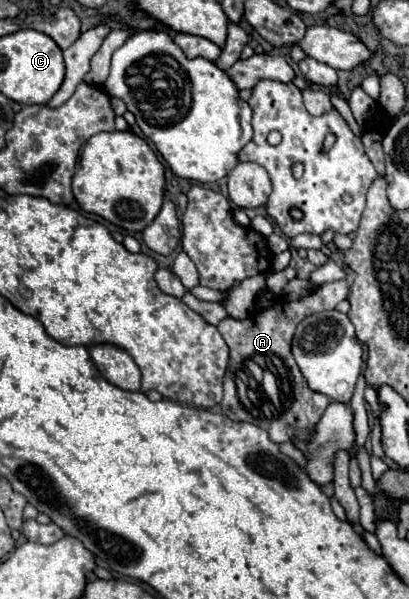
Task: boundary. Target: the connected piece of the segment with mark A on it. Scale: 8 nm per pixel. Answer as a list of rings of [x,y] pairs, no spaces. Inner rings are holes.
[[[346,281],[322,283],[308,297],[302,297],[298,301],[276,301],[276,305],[272,305],[272,307],[268,307],[264,311],[258,311],[254,317],[248,317],[244,321],[236,321],[236,319],[230,319],[230,317],[220,321],[218,331],[224,337],[226,345],[230,347],[230,363],[228,363],[228,371],[226,371],[226,377],[224,377],[224,397],[220,401],[222,413],[226,417],[230,417],[232,421],[248,421],[248,423],[268,431],[268,435],[276,443],[308,441],[316,433],[316,423],[324,415],[330,399],[324,397],[322,393],[312,393],[308,389],[308,385],[306,385],[306,381],[304,381],[292,353],[290,353],[290,343],[292,343],[292,337],[294,337],[296,325],[300,321],[304,321],[308,315],[334,309],[340,301],[346,299],[346,293],[348,293]],[[264,369],[268,369],[268,371],[272,371],[276,375],[276,383],[278,383],[278,403],[276,405],[272,403],[272,399],[262,389],[262,373],[264,373]]]

